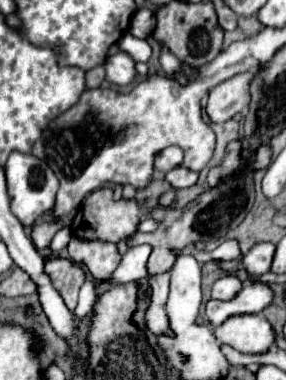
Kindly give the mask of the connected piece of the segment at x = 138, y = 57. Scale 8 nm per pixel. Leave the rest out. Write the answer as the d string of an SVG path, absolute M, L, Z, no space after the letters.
M126 33L126 35L118 41L118 47L120 47L124 53L128 53L134 61L142 61L142 63L146 63L146 61L150 59L150 53L152 53L148 41L136 39L136 37L132 37L130 33Z

